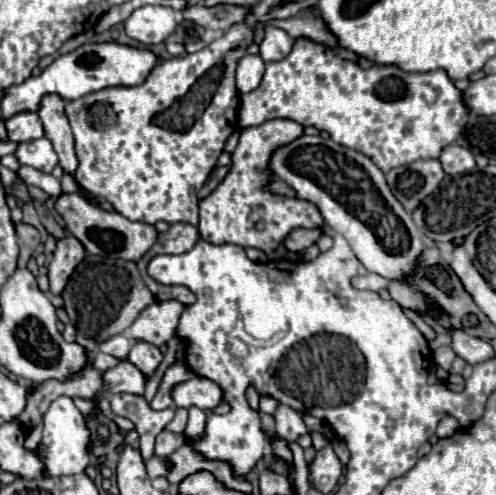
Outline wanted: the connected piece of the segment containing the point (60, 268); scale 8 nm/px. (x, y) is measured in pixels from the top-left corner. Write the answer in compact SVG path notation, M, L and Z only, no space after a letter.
M65 236L63 240L57 242L53 260L49 264L49 284L53 296L59 296L63 292L71 272L83 260L83 256L85 256L85 248L77 238Z

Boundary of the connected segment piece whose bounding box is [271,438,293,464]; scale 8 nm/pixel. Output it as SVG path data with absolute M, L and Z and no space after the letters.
M275 438L275 440L271 440L271 446L273 446L273 452L275 452L277 456L281 456L281 458L283 458L283 460L287 460L289 464L293 464L293 458L291 458L291 450L287 448L287 442L283 442L283 440Z

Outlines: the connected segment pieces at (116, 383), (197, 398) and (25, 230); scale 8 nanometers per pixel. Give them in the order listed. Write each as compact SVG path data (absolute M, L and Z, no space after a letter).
M123 360L121 364L117 364L115 368L103 374L103 390L107 396L117 394L117 392L143 396L145 384L147 384L147 376L143 376L143 372L139 372L139 368L135 368L135 364L127 360Z
M193 376L187 382L181 382L171 388L171 398L177 408L191 408L197 406L201 410L211 410L221 404L221 388L201 376Z
M17 224L15 230L17 230L17 242L19 242L19 262L17 262L17 266L25 268L29 258L31 258L31 254L33 254L33 250L39 246L41 236L29 224Z

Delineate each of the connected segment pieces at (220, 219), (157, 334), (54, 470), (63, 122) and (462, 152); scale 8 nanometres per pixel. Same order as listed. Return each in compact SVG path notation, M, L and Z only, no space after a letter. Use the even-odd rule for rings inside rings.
M267 120L255 128L245 128L239 136L239 144L231 154L231 172L225 180L199 202L199 234L209 244L237 244L243 248L259 248L265 254L271 254L279 248L283 238L295 228L321 228L323 218L315 204L299 198L275 196L263 190L263 186L271 180L267 170L267 162L271 152L277 146L289 144L291 140L303 134L303 126L293 120ZM263 220L265 230L257 232L255 222Z
M163 300L147 306L131 326L131 338L143 340L155 346L165 344L171 336L175 336L175 328L179 324L179 316L183 312L183 304L177 300Z
M59 396L51 402L43 416L43 436L37 454L45 466L43 476L71 476L81 474L91 464L91 430L85 416L77 410L69 396Z
M47 94L39 102L37 114L43 122L45 136L53 142L55 152L59 154L59 164L63 166L65 172L73 174L77 168L77 158L75 158L75 150L73 150L71 126L69 126L69 120L67 120L67 114L63 108L65 108L65 102L61 96Z
M449 144L441 152L439 162L443 164L443 170L447 174L463 174L463 172L471 172L475 168L473 154L467 148L459 146L459 144Z

